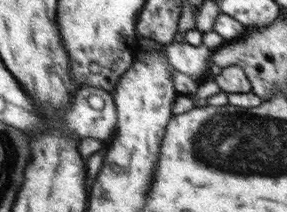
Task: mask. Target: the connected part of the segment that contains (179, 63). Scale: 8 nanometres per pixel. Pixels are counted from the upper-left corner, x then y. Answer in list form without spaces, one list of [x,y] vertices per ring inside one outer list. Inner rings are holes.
[[[173,40],[164,47],[166,56],[175,70],[196,79],[200,79],[202,72],[208,69],[207,58],[215,50],[204,43],[193,46],[185,40],[182,42]]]

